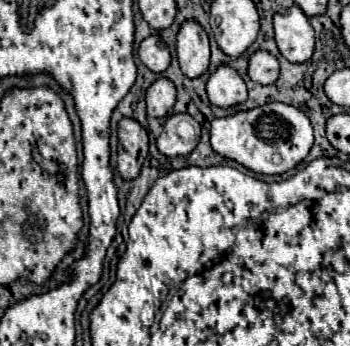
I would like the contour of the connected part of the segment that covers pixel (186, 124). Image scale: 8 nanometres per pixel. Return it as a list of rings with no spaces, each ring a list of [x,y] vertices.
[[[172,114],[158,136],[158,150],[166,156],[190,154],[200,142],[200,124],[190,114]]]

